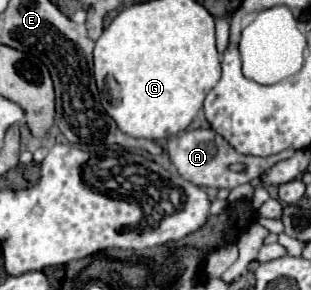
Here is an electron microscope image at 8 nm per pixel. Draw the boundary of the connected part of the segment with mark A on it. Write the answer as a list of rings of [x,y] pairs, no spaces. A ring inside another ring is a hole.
[[[211,127],[185,131],[185,133],[177,135],[177,137],[171,137],[169,145],[167,145],[167,155],[169,155],[171,163],[175,165],[177,173],[183,179],[187,179],[187,181],[191,181],[193,185],[199,185],[199,187],[215,187],[215,189],[223,189],[223,187],[233,189],[233,187],[239,187],[243,183],[251,183],[253,179],[259,179],[277,161],[289,159],[293,153],[295,153],[293,149],[287,149],[287,151],[281,151],[281,153],[271,155],[267,159],[253,157],[253,155],[241,155],[219,133],[215,133]],[[233,163],[245,163],[247,171],[245,173],[231,171],[229,165],[233,165]]]

